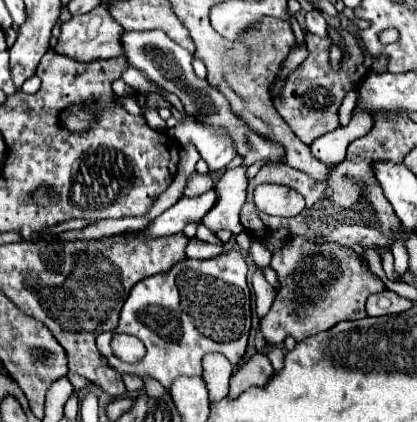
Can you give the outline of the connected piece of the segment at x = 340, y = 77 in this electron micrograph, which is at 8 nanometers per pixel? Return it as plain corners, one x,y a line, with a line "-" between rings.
340,31
346,39
346,47
350,49
350,59
340,63
340,71
332,71
330,59
328,59
328,47
334,43
330,37
318,37
312,33
306,33
306,43
310,45
310,55
306,57
306,63
286,79
286,87
282,89
282,95
274,101
276,111
282,115
282,119
290,125
294,135
310,145
314,139
318,139
324,133
330,133
338,127
338,109
342,105
342,99
346,91
358,89
358,83
364,79
368,69
364,63
364,53
356,41
356,37
348,31

